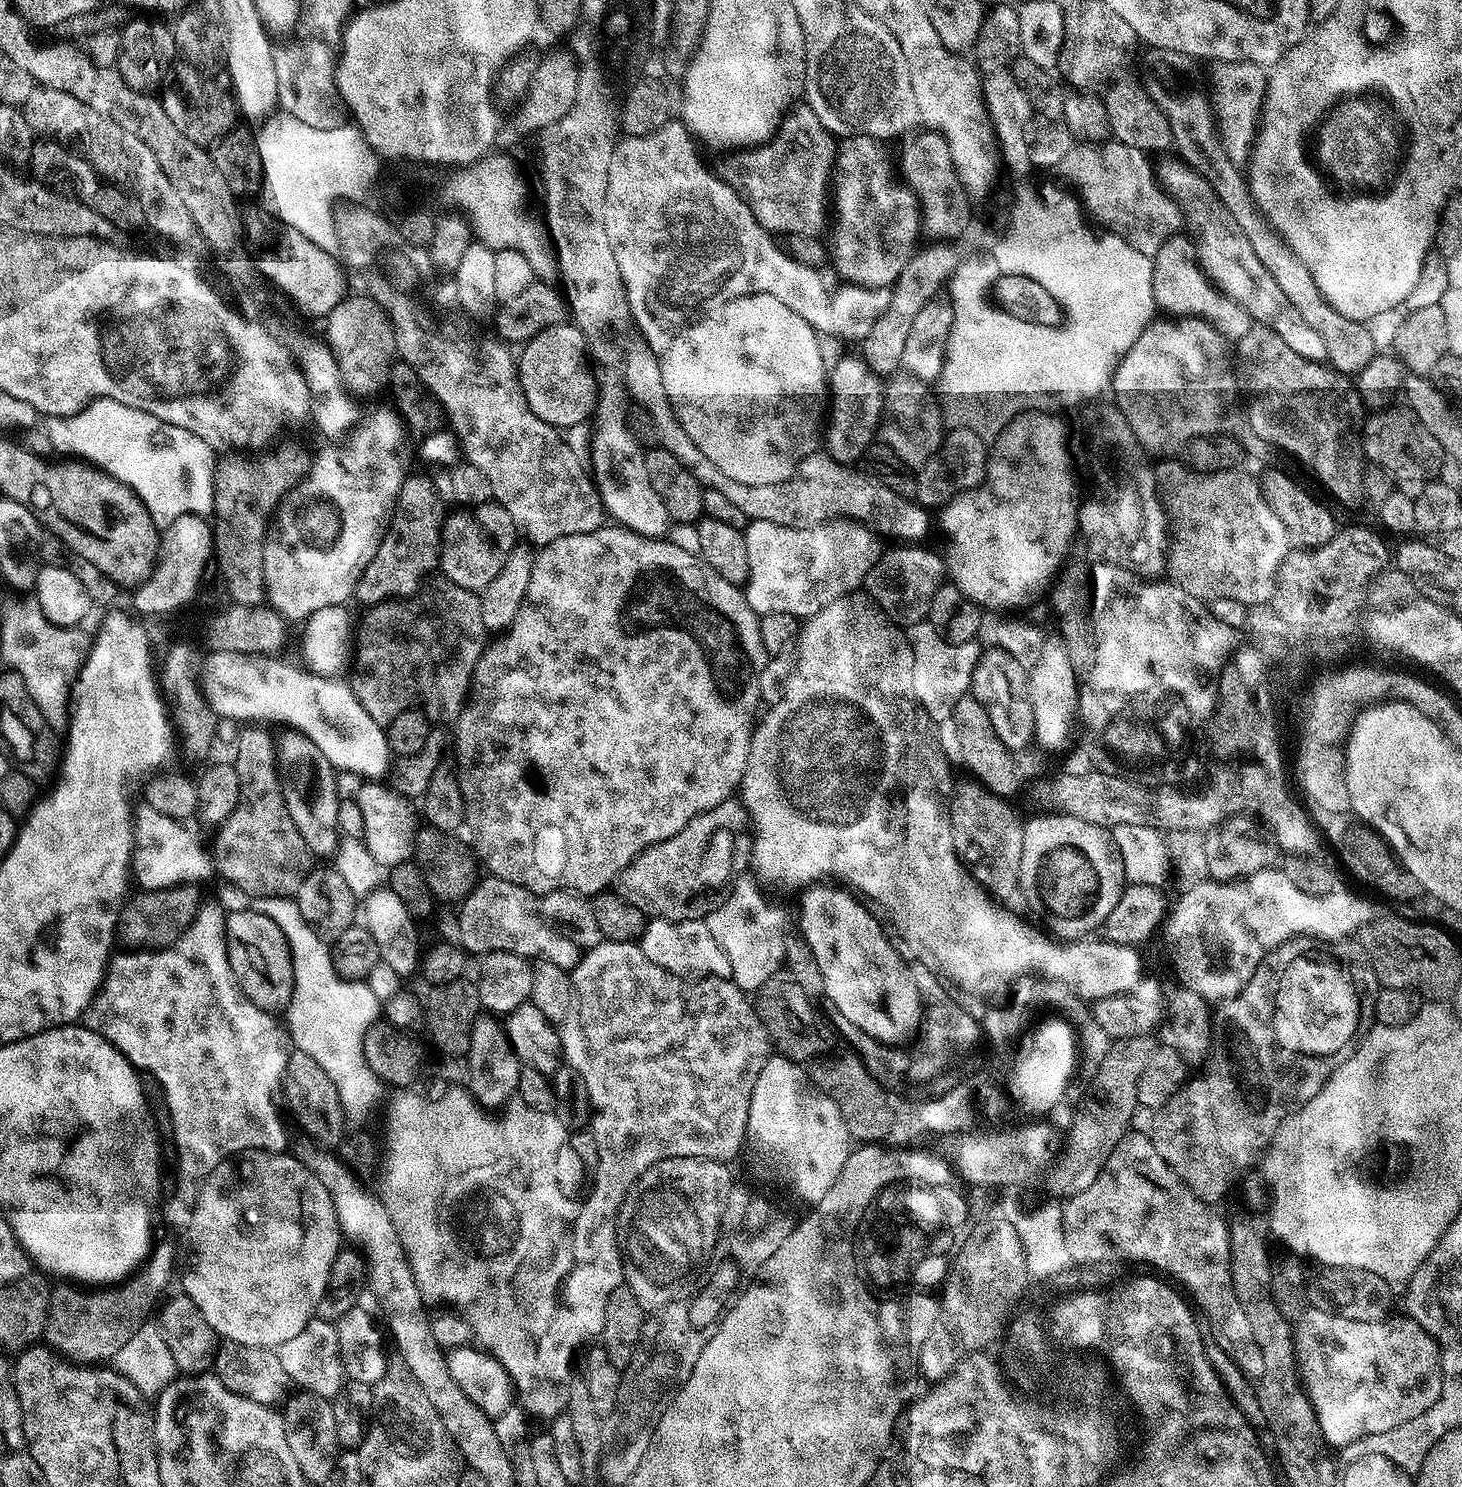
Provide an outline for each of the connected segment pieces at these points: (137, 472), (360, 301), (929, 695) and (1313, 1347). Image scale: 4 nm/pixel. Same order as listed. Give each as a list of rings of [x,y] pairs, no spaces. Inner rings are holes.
[[[97,400],[94,406],[83,408],[75,416],[51,417],[47,421],[46,431],[57,453],[64,452],[60,454],[68,458],[81,458],[123,484],[129,484],[157,526],[167,526],[183,516],[212,512],[212,471],[216,469],[217,457],[212,445],[198,438],[198,434],[190,434],[190,430],[163,424],[142,410],[125,408],[113,400]]]
[[[361,294],[361,296],[352,295],[345,295],[344,300],[338,302],[338,306],[334,306],[334,310],[330,310],[330,314],[326,318],[326,324],[328,324],[326,343],[329,350],[332,351],[333,358],[337,360],[344,387],[353,397],[361,398],[360,396],[372,396],[375,392],[382,391],[383,388],[385,391],[392,375],[392,365],[397,359],[398,353],[391,320],[387,313],[384,312],[382,306],[372,300],[372,297],[367,294]]]
[[[931,622],[911,625],[910,643],[914,654],[914,690],[919,707],[940,720],[951,721],[960,697],[970,688],[972,670],[978,659],[977,653],[972,653],[973,645],[948,643],[937,634]]]
[[[1305,1307],[1299,1313],[1299,1315],[1301,1314],[1300,1321],[1295,1321],[1296,1356],[1299,1364],[1300,1379],[1303,1381],[1304,1389],[1310,1402],[1313,1404],[1313,1410],[1316,1411],[1317,1420],[1321,1424],[1321,1432],[1333,1449],[1335,1449],[1334,1447],[1344,1448],[1347,1444],[1352,1444],[1355,1440],[1362,1439],[1363,1436],[1383,1437],[1390,1430],[1402,1426],[1402,1422],[1410,1422],[1410,1418],[1418,1418],[1418,1414],[1422,1414],[1422,1410],[1430,1410],[1430,1406],[1434,1406],[1434,1402],[1440,1396],[1446,1377],[1440,1368],[1440,1347],[1436,1345],[1435,1340],[1420,1325],[1419,1321],[1408,1314],[1403,1314],[1403,1316],[1392,1314],[1382,1320],[1358,1322],[1354,1318],[1342,1318],[1338,1313],[1329,1310],[1327,1307],[1319,1307]]]

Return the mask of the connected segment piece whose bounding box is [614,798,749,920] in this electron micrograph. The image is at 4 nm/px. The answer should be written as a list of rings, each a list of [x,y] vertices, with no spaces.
[[[739,799],[723,800],[709,812],[698,814],[695,819],[678,834],[662,842],[652,844],[645,852],[640,852],[621,870],[615,881],[615,891],[619,892],[630,906],[638,906],[645,916],[662,920],[704,920],[713,910],[728,897],[730,879],[728,880],[728,859],[732,856],[732,832],[745,831],[749,823],[748,812]]]

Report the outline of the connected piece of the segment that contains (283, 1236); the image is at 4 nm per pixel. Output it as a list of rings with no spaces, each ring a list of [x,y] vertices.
[[[287,1151],[242,1152],[233,1159],[223,1160],[206,1177],[204,1183],[200,1185],[199,1192],[196,1193],[194,1214],[190,1218],[186,1236],[188,1236],[188,1248],[192,1251],[192,1257],[189,1258],[188,1269],[184,1272],[183,1295],[192,1299],[194,1306],[198,1306],[202,1318],[206,1318],[206,1322],[210,1322],[210,1326],[216,1331],[216,1335],[225,1341],[246,1346],[262,1346],[273,1350],[279,1348],[282,1342],[294,1338],[294,1334],[299,1334],[314,1319],[318,1302],[326,1290],[326,1278],[330,1278],[330,1266],[334,1266],[334,1258],[342,1250],[340,1224],[336,1221],[334,1202],[330,1198],[326,1186],[322,1186],[322,1182],[318,1182],[318,1178],[314,1178],[314,1174],[309,1168],[302,1162],[298,1162],[296,1157]]]

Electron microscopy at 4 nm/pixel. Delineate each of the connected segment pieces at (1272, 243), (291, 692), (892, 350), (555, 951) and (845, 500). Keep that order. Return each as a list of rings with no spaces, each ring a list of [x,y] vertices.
[[[1266,220],[1258,222],[1254,234],[1246,234],[1246,238],[1250,238],[1250,246],[1254,249],[1254,254],[1258,254],[1258,262],[1262,262],[1266,270],[1270,270],[1274,282],[1278,282],[1282,294],[1286,294],[1286,298],[1290,301],[1290,306],[1294,306],[1294,310],[1302,314],[1302,319],[1318,334],[1318,338],[1322,338],[1322,346],[1326,346],[1328,355],[1327,363],[1349,378],[1366,370],[1366,366],[1370,366],[1370,362],[1378,354],[1376,340],[1368,329],[1371,327],[1367,323],[1338,314],[1338,310],[1334,310],[1334,306],[1326,302],[1314,278],[1310,278],[1310,270],[1302,266],[1299,258],[1284,245],[1284,241],[1272,231]]]
[[[214,650],[201,668],[199,665],[198,687],[217,717],[237,722],[282,720],[284,725],[310,737],[333,769],[364,776],[360,778],[383,777],[380,775],[390,768],[388,737],[381,724],[362,710],[351,683],[316,676],[303,666],[295,668],[276,659],[271,655]]]
[[[932,242],[921,252],[913,251],[908,257],[906,266],[902,266],[902,274],[892,283],[892,297],[890,306],[882,310],[882,318],[874,322],[870,329],[870,334],[862,341],[862,359],[865,366],[879,378],[888,378],[893,374],[899,373],[902,368],[902,350],[906,350],[906,334],[910,330],[911,323],[914,322],[918,310],[935,297],[941,288],[949,281],[955,272],[958,261],[958,252],[952,248],[948,242]]]
[[[488,874],[485,877],[459,905],[458,942],[465,953],[509,952],[525,958],[554,962],[554,966],[565,970],[577,968],[582,950],[542,919],[537,897],[533,893],[497,876]]]
[[[676,428],[672,436],[664,436],[664,444],[668,444],[670,454],[674,454],[678,462],[682,462],[682,466],[686,466],[686,470],[698,478],[700,484],[718,490],[718,494],[734,502],[734,506],[738,506],[738,510],[742,510],[749,521],[765,520],[787,528],[813,528],[837,518],[853,518],[858,522],[893,520],[900,524],[900,536],[904,539],[901,541],[904,542],[919,541],[916,539],[928,530],[929,513],[921,505],[890,490],[879,478],[855,472],[852,469],[855,467],[835,460],[824,450],[811,452],[796,469],[795,476],[786,482],[770,486],[746,486],[746,482],[734,482],[734,478],[726,478],[726,474],[722,474],[722,470],[718,470],[718,466],[714,466],[714,462],[710,462],[710,458],[706,458],[698,446],[694,446],[694,438],[690,438],[684,428]]]

